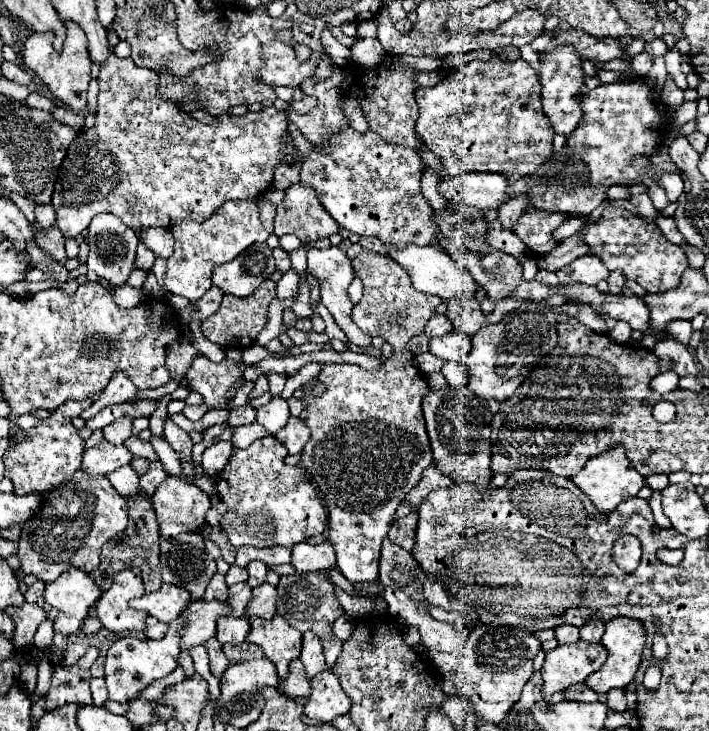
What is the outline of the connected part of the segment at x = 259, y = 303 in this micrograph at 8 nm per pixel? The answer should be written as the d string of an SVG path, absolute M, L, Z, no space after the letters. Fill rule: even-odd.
M271 279L265 281L263 287L259 287L259 291L263 291L263 297L233 297L233 295L225 295L221 301L221 307L215 315L207 317L201 323L201 331L203 335L217 345L223 347L233 347L233 349L245 349L249 345L255 343L257 335L261 333L261 329L267 323L267 307L275 297L275 283Z

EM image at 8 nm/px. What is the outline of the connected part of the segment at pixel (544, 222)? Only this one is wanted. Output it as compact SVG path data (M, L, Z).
M527 211L519 217L513 227L513 233L537 255L549 253L559 243L551 239L555 227L559 227L569 217L563 213L545 213L545 211Z

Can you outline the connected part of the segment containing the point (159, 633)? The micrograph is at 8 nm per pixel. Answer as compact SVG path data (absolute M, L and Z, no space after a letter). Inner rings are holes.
M147 617L145 621L145 635L149 639L163 639L167 633L167 625L165 623L159 623L155 617Z

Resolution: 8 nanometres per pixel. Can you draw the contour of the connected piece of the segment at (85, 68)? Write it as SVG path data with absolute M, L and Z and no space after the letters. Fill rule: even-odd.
M65 23L67 27L67 39L61 53L53 49L53 35L51 33L33 33L25 41L23 49L23 63L45 83L45 87L51 91L53 99L59 103L71 107L75 113L85 111L87 107L87 87L91 81L91 59L85 43L85 35L81 33L81 27L75 23Z

